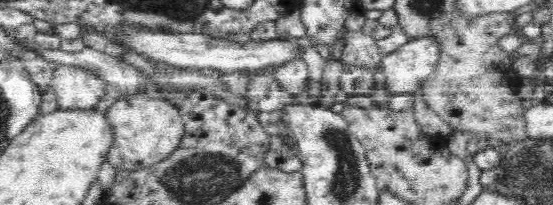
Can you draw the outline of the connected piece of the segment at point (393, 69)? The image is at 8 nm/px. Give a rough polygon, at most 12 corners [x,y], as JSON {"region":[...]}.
{"region":[[438,35],[383,57],[392,95],[420,91],[442,57]]}

